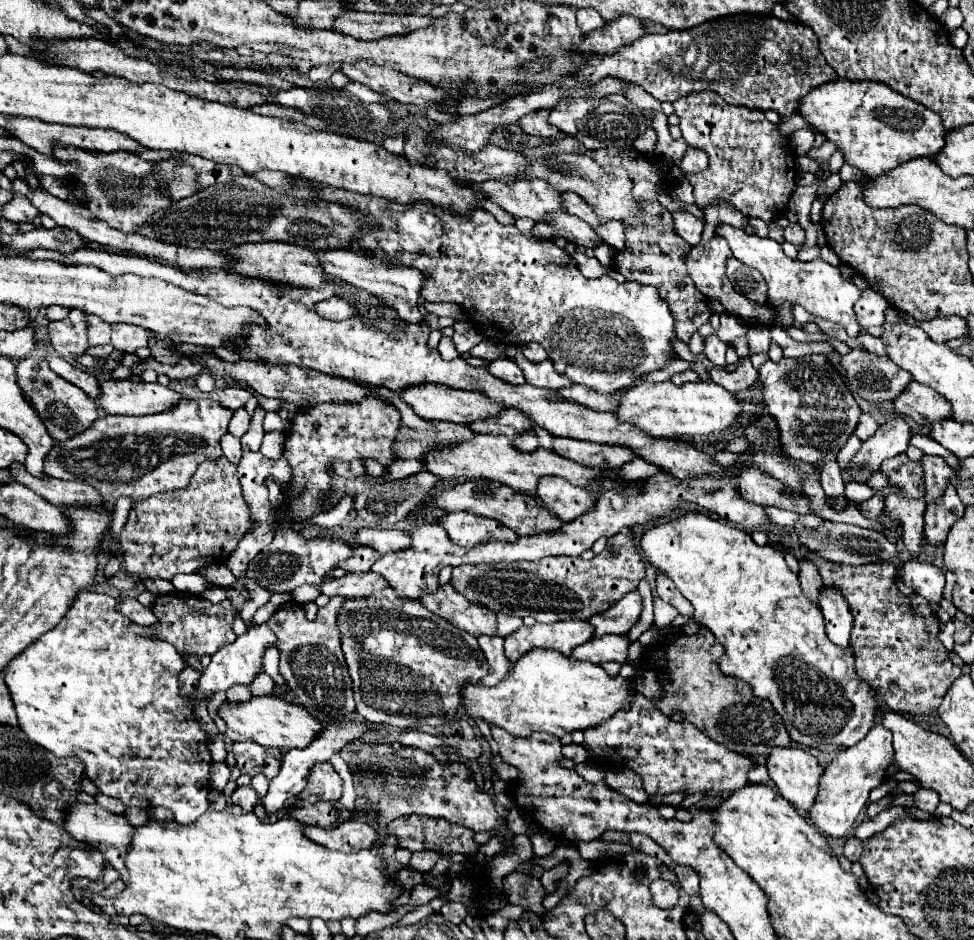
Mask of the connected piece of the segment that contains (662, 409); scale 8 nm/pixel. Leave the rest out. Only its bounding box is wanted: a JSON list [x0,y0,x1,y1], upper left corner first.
[614,381,742,437]

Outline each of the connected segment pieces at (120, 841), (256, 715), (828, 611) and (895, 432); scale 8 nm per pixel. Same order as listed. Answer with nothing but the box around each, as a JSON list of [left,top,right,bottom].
[[64,803,132,879],[216,695,322,753],[820,589,852,649],[848,417,912,483]]

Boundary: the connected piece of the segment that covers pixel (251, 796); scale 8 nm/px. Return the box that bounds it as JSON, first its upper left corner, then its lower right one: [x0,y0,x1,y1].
[232,787,258,811]

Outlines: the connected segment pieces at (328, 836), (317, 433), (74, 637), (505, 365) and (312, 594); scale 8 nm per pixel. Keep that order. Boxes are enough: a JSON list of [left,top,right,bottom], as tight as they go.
[[304,819,380,853],[278,397,400,523],[4,591,276,823],[488,359,524,385],[294,585,318,603]]

